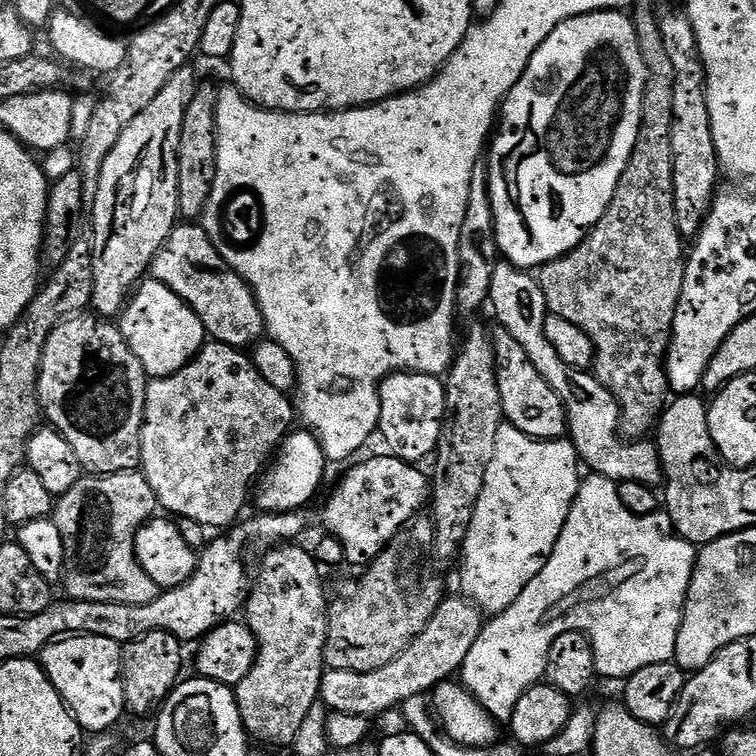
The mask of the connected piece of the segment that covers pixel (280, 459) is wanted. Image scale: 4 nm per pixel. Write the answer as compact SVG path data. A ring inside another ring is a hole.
M296 430L280 445L274 459L261 475L254 488L254 504L261 513L295 512L303 509L303 504L312 500L312 495L320 488L324 480L326 461L324 451L315 436L307 430Z

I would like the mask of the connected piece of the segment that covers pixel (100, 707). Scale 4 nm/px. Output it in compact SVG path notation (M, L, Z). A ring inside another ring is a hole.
M69 636L53 640L39 653L38 663L85 733L107 733L104 731L118 723L120 715L125 715L121 641L101 636Z

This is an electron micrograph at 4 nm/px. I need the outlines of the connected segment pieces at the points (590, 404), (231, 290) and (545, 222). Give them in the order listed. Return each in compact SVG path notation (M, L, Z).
M547 346L526 347L526 358L534 362L534 370L550 382L550 386L559 394L568 415L568 436L580 458L592 452L593 473L605 476L617 482L629 480L643 484L659 485L662 480L660 449L652 442L625 442L618 431L620 407L616 404L610 390L596 379L591 371L566 366L554 349Z
M177 223L154 258L150 276L174 290L182 302L192 307L205 333L215 343L244 350L255 345L265 335L264 319L247 279L237 274L222 258L222 254L218 254L199 223Z
M624 10L591 12L570 18L559 24L550 34L550 38L546 38L546 42L538 46L522 78L518 78L518 82L504 97L503 105L498 113L498 132L501 132L501 136L497 135L490 144L490 152L496 155L488 164L490 202L494 206L496 215L496 247L500 249L500 255L507 263L525 270L539 270L551 260L562 258L567 252L573 252L583 242L589 231L595 228L602 214L606 214L614 198L614 190L622 178L622 170L626 170L630 162L630 154L638 142L638 130L642 126L642 98L647 77L648 71L646 62L642 58L642 50L638 46L636 27L631 15Z

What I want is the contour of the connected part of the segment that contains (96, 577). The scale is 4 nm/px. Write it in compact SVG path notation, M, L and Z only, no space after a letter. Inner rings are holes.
M143 471L119 472L109 476L85 475L62 497L68 512L55 517L62 546L62 588L73 600L105 600L111 604L143 604L143 588L150 581L136 561L136 531L157 515L158 505Z

